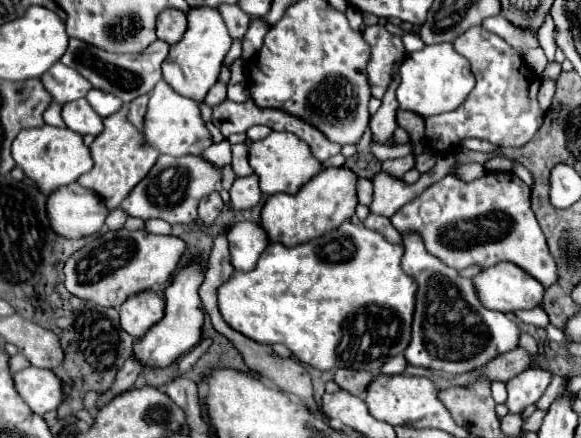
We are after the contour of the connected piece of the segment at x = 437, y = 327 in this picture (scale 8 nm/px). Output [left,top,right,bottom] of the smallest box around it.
[402,236,518,374]

